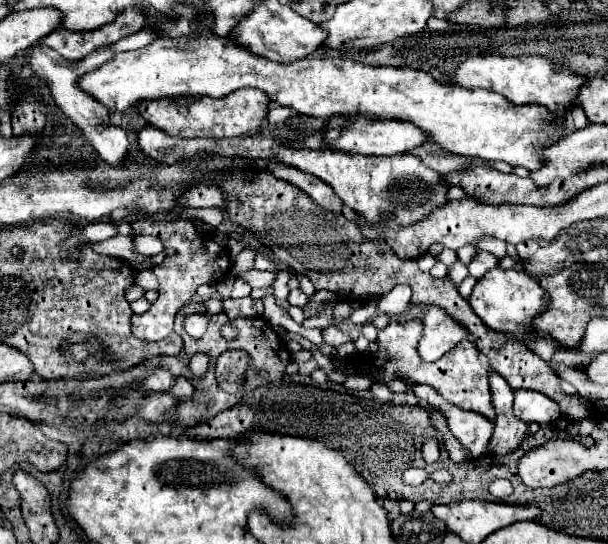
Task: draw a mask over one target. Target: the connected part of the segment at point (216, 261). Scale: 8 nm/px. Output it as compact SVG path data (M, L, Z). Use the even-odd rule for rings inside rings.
M136 220L136 222L132 222L132 230L136 234L158 236L166 248L176 250L174 256L166 256L164 262L152 270L160 280L158 300L152 304L152 308L146 314L132 316L134 336L140 336L142 340L162 340L174 332L174 318L192 300L192 296L196 294L196 288L202 284L214 284L220 278L224 278L230 270L232 258L230 258L228 250L220 248L210 236L204 236L204 234L198 236L198 232L194 232L194 224L190 224L190 220L176 220L176 222L170 222L170 220L164 220L164 222ZM206 248L220 248L220 250L212 252Z

